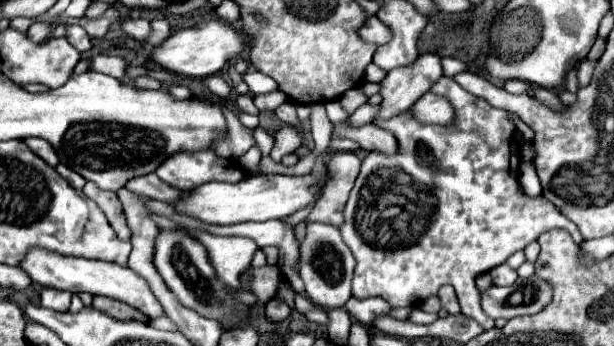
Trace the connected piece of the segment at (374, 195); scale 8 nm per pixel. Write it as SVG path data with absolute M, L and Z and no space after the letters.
M444 75L432 85L430 91L447 97L455 105L455 123L441 127L425 125L415 121L409 111L389 121L381 121L381 127L393 131L397 137L399 151L391 157L369 153L363 159L361 173L345 205L341 235L357 261L353 297L383 297L391 303L391 307L409 307L435 295L441 285L453 285L463 315L479 321L483 329L491 329L495 325L481 307L481 293L475 285L477 275L505 263L517 249L525 249L525 245L549 229L569 231L575 243L581 243L583 237L577 225L561 215L551 201L543 195L529 197L521 189L517 181L519 143L515 139L515 125L507 119L503 109L491 107L487 101L469 95L451 77Z

